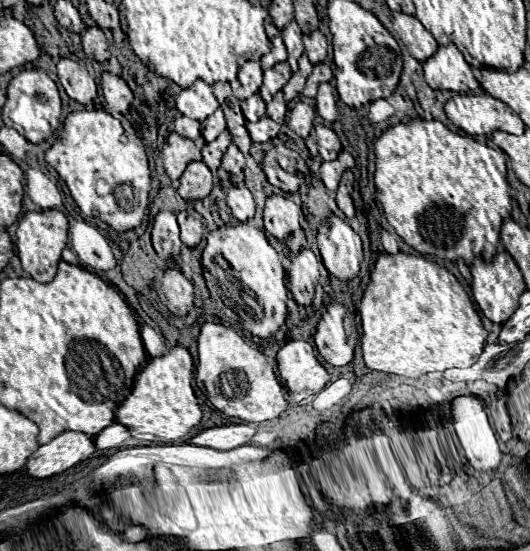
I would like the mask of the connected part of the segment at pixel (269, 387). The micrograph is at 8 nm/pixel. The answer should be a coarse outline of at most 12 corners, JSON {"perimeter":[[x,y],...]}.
{"perimeter":[[232,327],[200,329],[196,383],[248,423],[288,407],[266,357]]}

